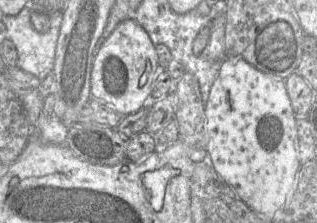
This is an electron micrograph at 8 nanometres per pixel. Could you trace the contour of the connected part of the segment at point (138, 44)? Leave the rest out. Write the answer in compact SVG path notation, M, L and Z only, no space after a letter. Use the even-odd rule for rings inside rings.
M135 21L120 22L94 56L91 70L91 96L110 105L122 116L143 107L151 107L151 91L161 67L155 45L147 32Z

